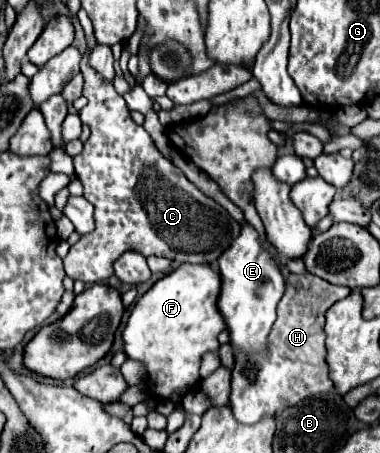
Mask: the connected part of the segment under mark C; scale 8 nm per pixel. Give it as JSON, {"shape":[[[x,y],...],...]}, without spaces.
{"shape":[[[86,49],[80,61],[88,105],[78,115],[82,123],[90,125],[92,135],[84,143],[84,151],[74,157],[74,167],[84,185],[84,197],[94,205],[96,227],[70,247],[64,257],[66,275],[84,283],[104,281],[112,277],[114,261],[126,251],[136,251],[144,257],[166,257],[178,263],[216,263],[232,239],[238,237],[238,221],[192,185],[184,173],[156,149],[146,129],[132,121],[128,105],[124,97],[116,93],[112,81],[100,79],[100,75],[92,71],[88,55],[90,49]]]}

